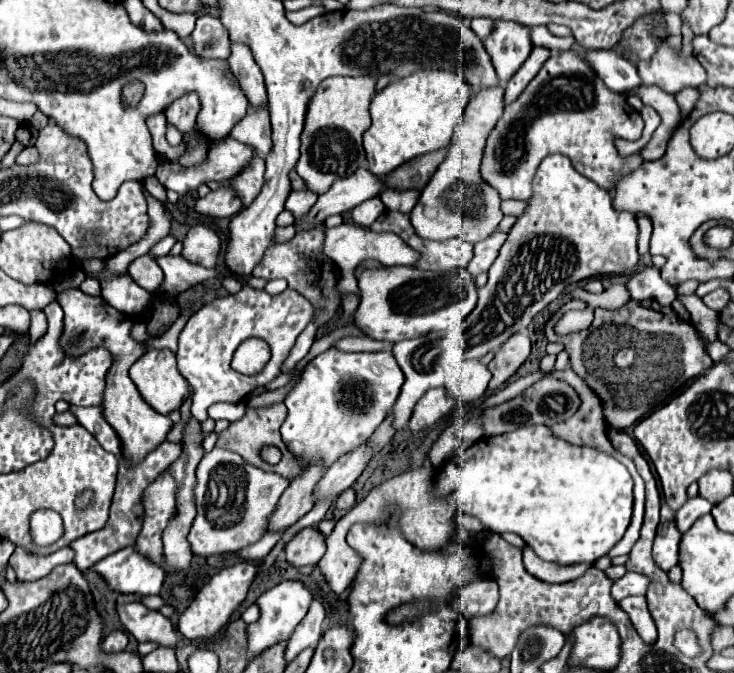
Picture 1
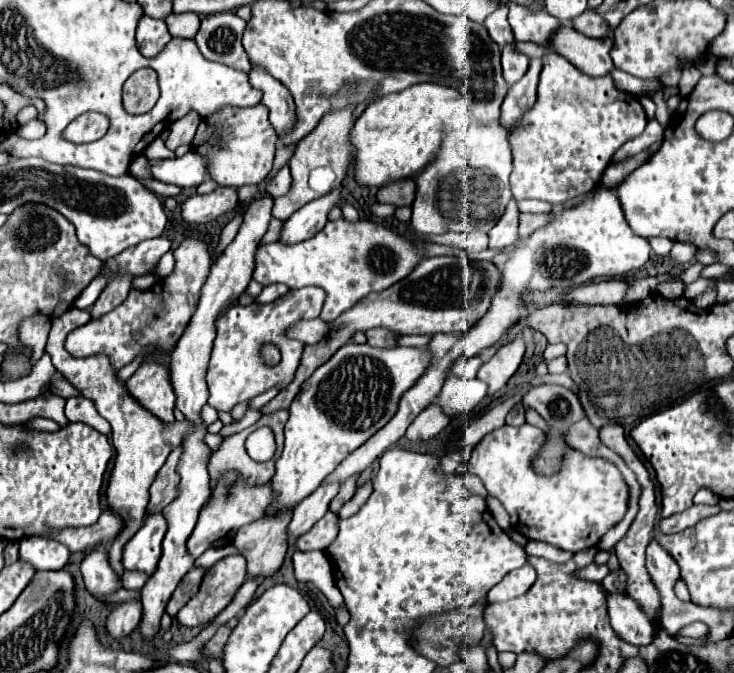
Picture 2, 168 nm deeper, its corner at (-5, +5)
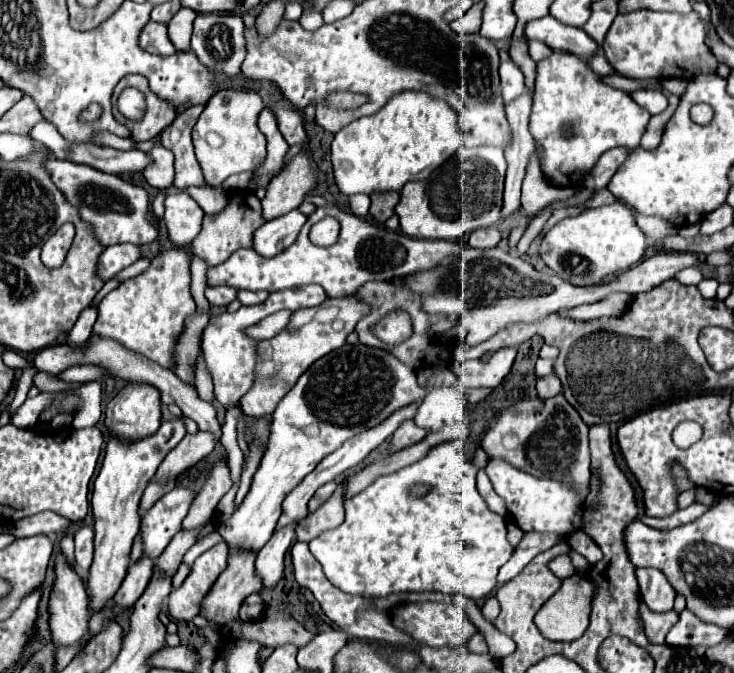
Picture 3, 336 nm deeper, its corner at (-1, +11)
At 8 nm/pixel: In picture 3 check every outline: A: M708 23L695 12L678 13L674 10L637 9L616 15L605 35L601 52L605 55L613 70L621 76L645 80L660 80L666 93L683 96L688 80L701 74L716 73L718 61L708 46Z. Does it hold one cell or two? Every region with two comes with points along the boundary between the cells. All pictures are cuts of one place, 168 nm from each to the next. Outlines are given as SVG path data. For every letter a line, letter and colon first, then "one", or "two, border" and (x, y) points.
A: two, border (660, 80), (663, 77), (676, 77), (687, 80)

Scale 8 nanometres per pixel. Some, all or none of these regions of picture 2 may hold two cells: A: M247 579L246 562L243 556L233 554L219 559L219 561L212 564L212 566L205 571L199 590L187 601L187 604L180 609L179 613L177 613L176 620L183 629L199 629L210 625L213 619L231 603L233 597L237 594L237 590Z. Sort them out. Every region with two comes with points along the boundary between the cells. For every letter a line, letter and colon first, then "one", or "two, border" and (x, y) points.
A: one

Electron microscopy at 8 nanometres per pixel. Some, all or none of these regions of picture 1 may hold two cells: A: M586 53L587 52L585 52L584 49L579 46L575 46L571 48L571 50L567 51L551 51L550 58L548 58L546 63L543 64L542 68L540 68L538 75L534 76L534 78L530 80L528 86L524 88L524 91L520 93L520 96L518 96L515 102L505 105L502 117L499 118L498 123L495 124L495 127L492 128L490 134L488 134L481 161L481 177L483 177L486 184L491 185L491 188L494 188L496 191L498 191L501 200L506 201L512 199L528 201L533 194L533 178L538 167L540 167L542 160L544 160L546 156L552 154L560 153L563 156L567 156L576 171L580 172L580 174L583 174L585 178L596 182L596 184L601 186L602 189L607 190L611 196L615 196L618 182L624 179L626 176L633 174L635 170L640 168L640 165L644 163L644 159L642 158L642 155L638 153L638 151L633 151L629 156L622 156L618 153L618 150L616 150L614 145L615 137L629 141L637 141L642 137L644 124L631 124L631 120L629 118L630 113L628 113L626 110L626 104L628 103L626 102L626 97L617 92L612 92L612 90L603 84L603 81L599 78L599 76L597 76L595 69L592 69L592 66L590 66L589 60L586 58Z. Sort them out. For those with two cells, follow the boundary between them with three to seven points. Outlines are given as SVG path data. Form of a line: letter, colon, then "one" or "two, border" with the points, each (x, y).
A: one

